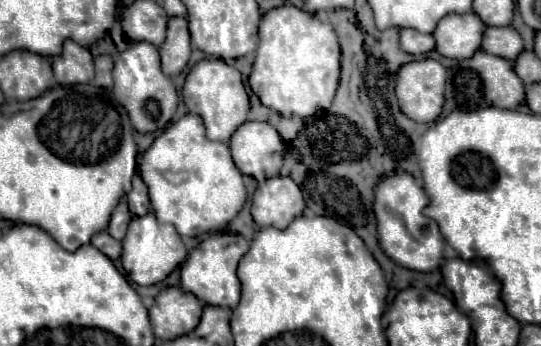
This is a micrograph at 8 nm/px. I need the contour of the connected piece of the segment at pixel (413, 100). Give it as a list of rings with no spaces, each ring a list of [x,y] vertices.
[[[433,58],[403,64],[395,84],[401,112],[415,122],[433,122],[441,114],[445,76],[445,66]]]

